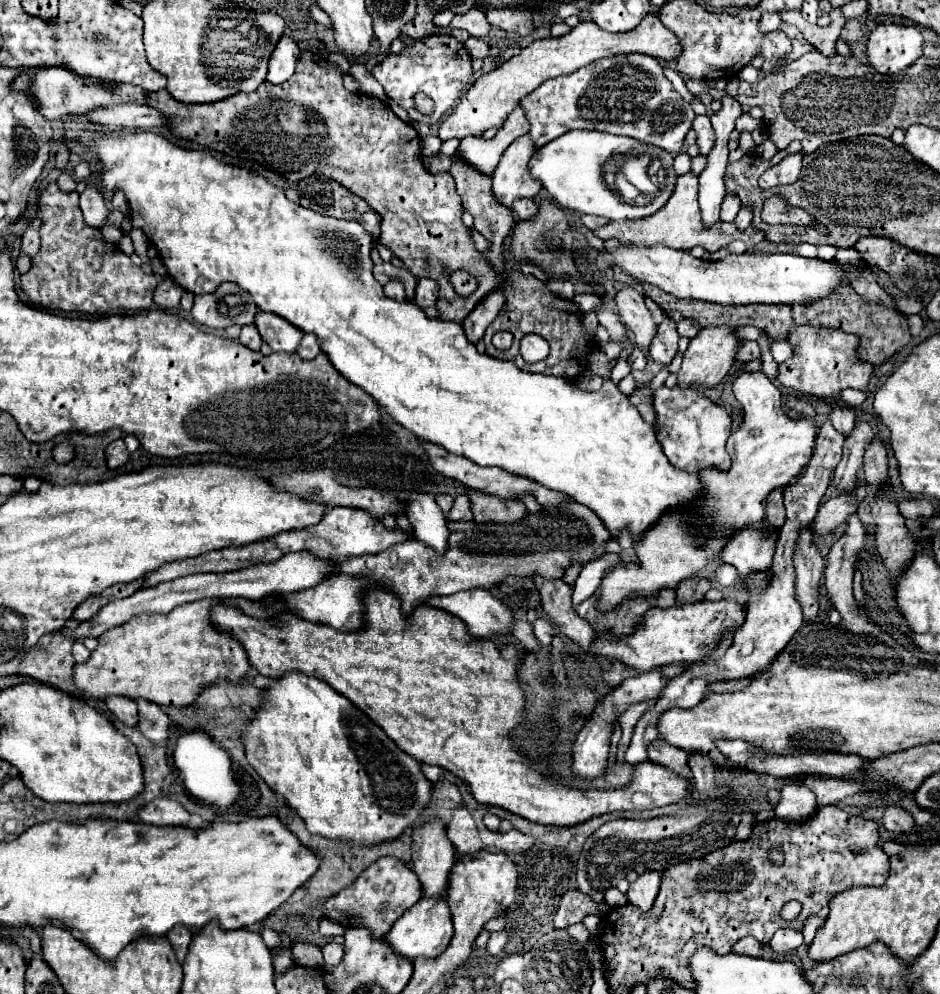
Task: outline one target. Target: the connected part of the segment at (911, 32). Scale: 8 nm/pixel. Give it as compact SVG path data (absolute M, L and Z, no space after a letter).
M896 22L878 24L866 40L866 56L878 72L900 72L922 56L922 32Z

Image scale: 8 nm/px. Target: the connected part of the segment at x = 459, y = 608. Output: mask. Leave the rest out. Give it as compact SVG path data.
M474 588L450 596L434 596L428 600L428 604L464 620L472 636L510 636L512 612L506 604L500 604L500 600L496 600L488 590Z

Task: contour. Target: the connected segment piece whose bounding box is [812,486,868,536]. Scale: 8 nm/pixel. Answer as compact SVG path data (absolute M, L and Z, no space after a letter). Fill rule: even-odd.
M856 486L852 492L844 492L836 498L830 498L828 502L824 502L824 506L818 510L818 516L812 524L812 532L816 536L828 536L832 534L842 522L846 522L846 518L850 514L854 514L858 510L858 504L866 498L866 488L864 486Z

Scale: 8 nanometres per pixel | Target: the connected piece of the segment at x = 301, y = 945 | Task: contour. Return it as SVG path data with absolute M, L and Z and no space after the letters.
M296 942L292 948L292 958L296 964L302 966L322 966L322 948L316 944L306 944L306 942Z

